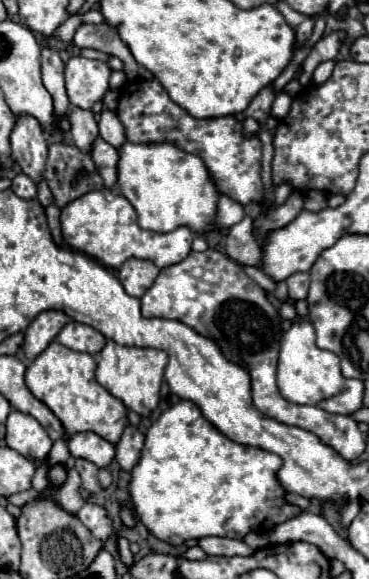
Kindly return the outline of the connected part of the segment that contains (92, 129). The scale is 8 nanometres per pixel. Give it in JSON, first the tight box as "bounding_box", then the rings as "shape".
{"bounding_box":[69,108,99,152],"shape":[[[71,108],[69,112],[69,124],[71,124],[71,138],[73,144],[83,150],[89,152],[91,150],[91,142],[97,138],[99,130],[97,130],[97,122],[93,118],[91,110],[83,110],[83,108]]]}

